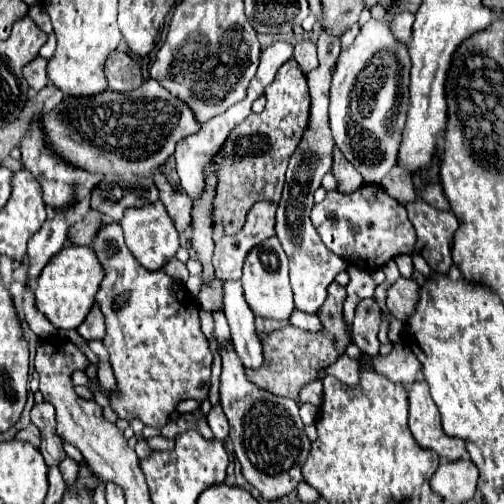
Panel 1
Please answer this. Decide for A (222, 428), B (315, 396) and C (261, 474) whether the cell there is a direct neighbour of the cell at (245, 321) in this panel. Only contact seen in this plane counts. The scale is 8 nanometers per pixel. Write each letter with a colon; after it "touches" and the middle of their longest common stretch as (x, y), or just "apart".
A: apart
B: apart
C: touches (238, 356)

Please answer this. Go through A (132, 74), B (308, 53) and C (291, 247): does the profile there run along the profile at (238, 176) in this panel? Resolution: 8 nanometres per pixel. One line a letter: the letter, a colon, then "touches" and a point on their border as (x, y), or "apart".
A: apart
B: touches (299, 65)
C: touches (302, 137)

